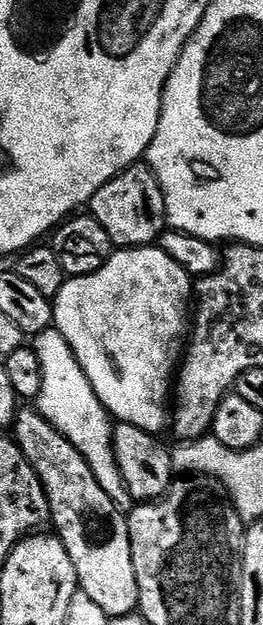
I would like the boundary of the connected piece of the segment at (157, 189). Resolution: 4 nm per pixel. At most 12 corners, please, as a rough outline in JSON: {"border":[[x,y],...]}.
{"border":[[131,165],[91,199],[113,246],[152,247],[169,228],[162,187]]}

